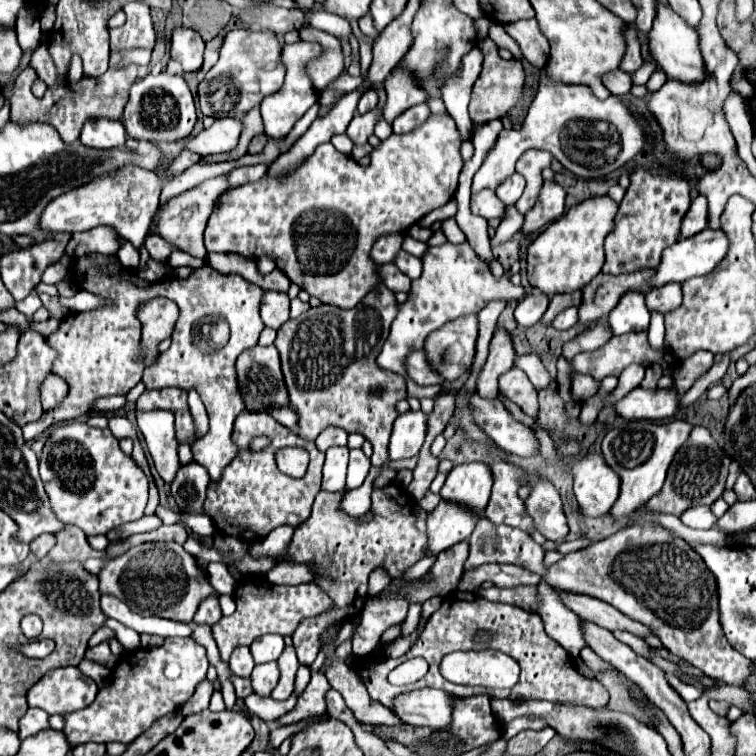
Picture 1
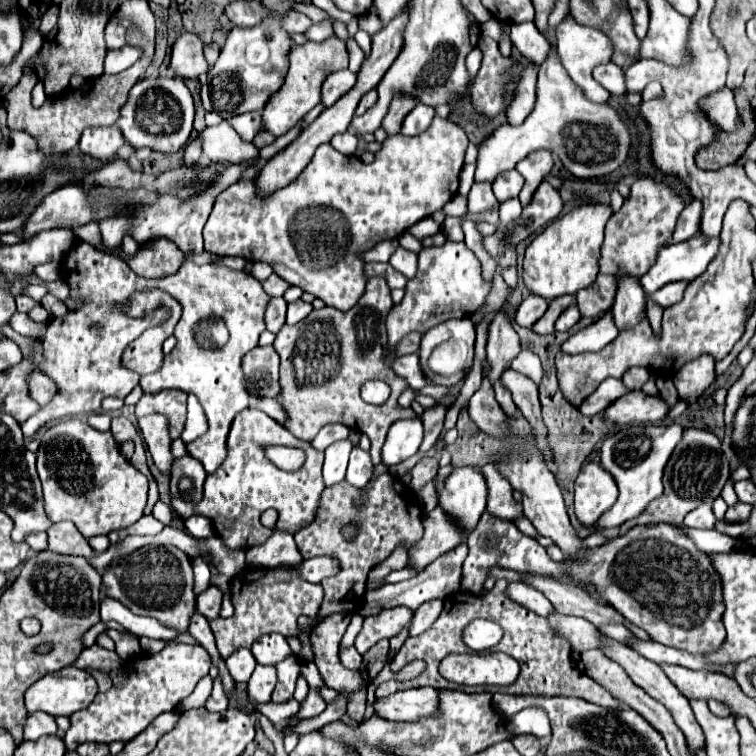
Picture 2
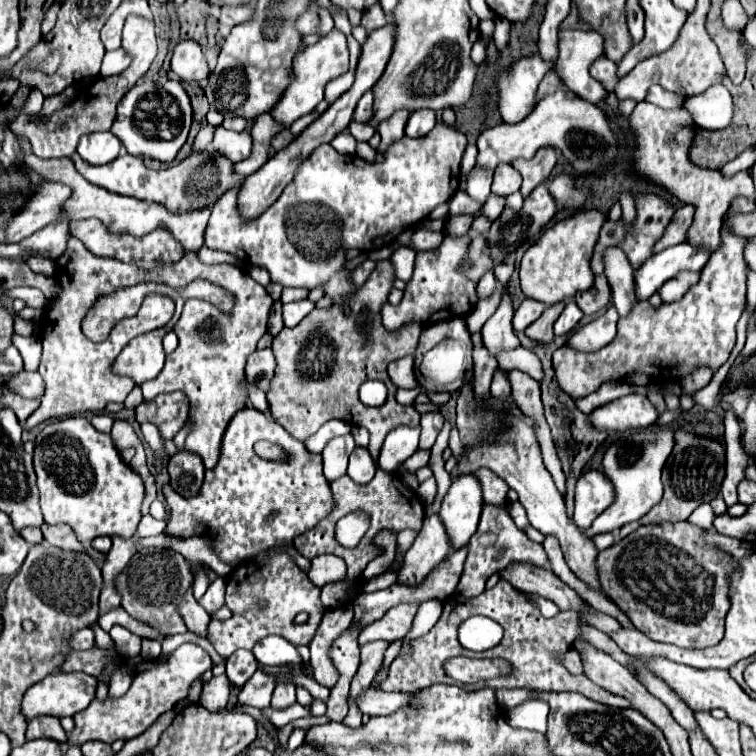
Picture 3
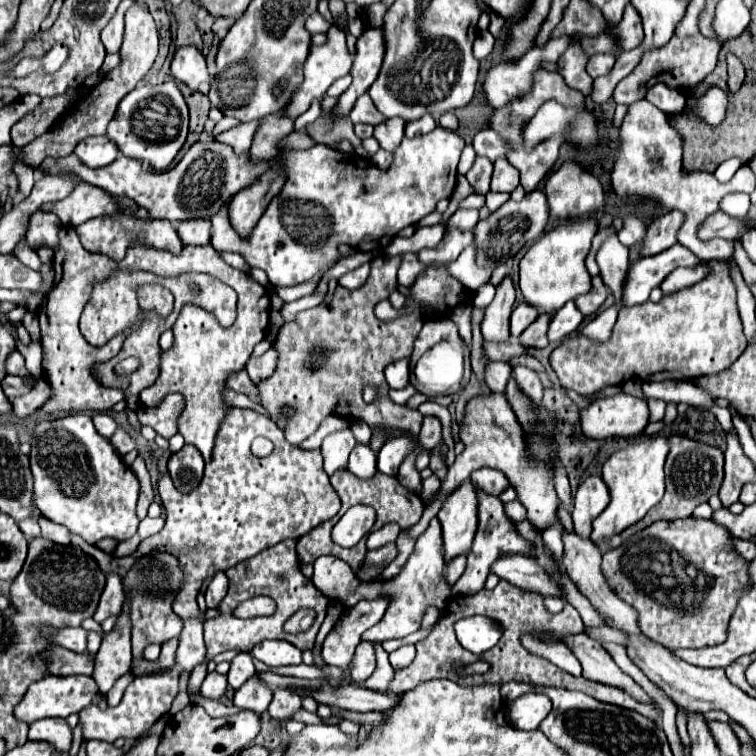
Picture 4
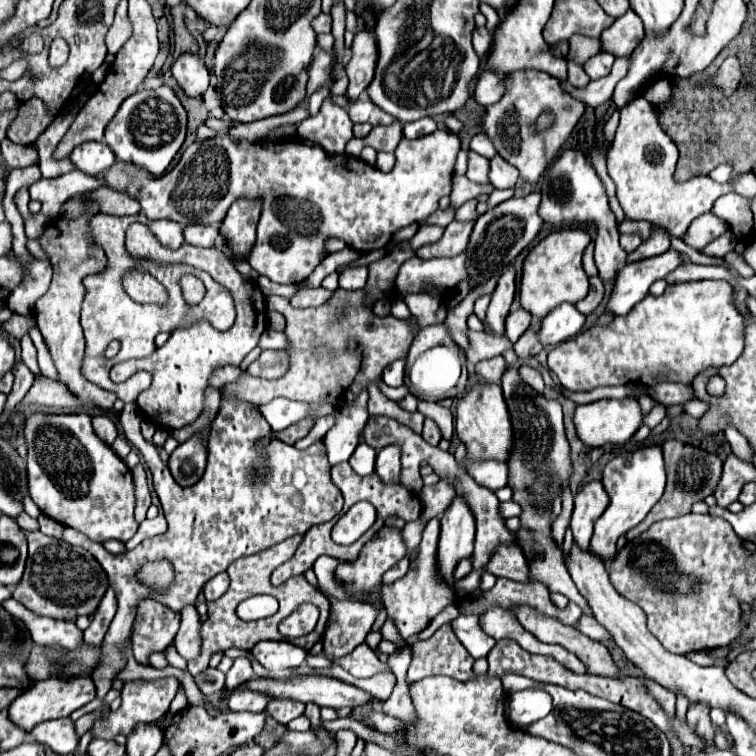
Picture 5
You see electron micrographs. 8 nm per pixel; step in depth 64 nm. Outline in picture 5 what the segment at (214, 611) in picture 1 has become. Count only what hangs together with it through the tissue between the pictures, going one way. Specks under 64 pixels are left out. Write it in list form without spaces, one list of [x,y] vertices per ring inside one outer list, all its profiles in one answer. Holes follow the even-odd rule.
[[[220,572],[220,574],[216,574],[214,578],[210,578],[210,580],[206,582],[206,586],[204,586],[206,602],[212,602],[212,600],[216,600],[218,596],[222,596],[222,594],[228,590],[228,584],[230,584],[230,580],[228,580],[228,574],[226,574],[226,572]]]

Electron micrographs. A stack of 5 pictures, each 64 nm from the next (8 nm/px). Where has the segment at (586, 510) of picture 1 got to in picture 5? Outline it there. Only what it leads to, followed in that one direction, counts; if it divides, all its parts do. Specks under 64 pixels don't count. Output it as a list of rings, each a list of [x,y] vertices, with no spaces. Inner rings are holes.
[[[588,482],[574,498],[574,512],[572,512],[572,534],[574,544],[580,550],[586,550],[592,538],[594,522],[604,514],[608,508],[608,494],[602,482]]]

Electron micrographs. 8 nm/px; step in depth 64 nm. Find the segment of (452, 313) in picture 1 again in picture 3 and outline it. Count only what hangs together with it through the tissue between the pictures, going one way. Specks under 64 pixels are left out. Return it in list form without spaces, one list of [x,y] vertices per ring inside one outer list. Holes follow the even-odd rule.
[[[444,236],[444,242],[430,252],[418,252],[416,254],[416,268],[412,280],[406,284],[404,298],[398,306],[384,304],[380,314],[382,314],[382,324],[388,330],[398,330],[400,326],[408,322],[420,322],[420,324],[434,324],[440,320],[448,318],[458,318],[466,316],[478,302],[476,294],[476,284],[470,282],[464,274],[458,272],[458,264],[462,262],[466,248],[470,244],[470,236]],[[438,314],[448,314],[448,316],[438,316]]]

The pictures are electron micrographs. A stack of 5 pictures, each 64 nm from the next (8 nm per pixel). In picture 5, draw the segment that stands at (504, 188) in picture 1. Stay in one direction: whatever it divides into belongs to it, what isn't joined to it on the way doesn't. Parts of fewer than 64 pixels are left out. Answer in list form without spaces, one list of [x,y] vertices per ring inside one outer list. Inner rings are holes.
[[[494,156],[490,160],[488,178],[490,178],[490,182],[498,190],[502,190],[502,188],[514,188],[516,186],[516,180],[518,180],[518,170],[512,164],[508,164],[504,158]]]

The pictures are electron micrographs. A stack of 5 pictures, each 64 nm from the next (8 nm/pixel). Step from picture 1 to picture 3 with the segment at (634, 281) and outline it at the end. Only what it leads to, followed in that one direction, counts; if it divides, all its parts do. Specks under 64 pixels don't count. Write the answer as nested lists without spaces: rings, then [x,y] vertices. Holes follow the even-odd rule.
[[[604,274],[596,276],[594,286],[588,292],[576,294],[576,304],[584,314],[594,314],[606,308],[608,302],[610,302],[610,288],[608,288],[608,280],[604,280]]]

